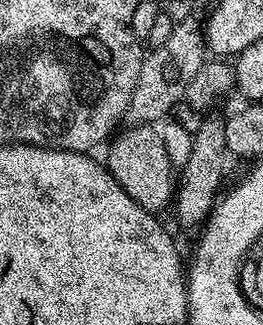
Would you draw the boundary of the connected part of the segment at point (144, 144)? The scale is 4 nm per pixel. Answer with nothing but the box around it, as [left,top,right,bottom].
[105,126,177,213]

